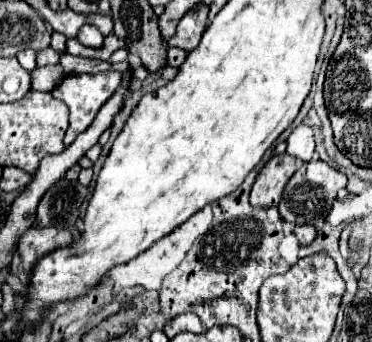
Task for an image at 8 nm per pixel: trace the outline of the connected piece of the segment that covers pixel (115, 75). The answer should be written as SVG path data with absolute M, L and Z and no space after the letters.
M106 70L100 74L70 74L54 90L52 96L66 102L70 108L70 126L64 144L70 146L96 118L100 106L116 92L122 82L122 72Z

